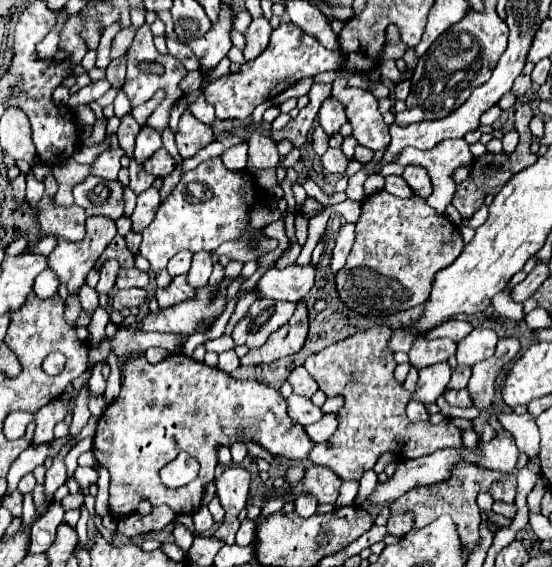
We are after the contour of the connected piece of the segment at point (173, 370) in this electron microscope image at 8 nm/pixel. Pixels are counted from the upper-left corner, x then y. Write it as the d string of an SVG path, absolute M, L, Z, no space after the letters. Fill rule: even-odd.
M182 353L170 355L164 361L152 365L144 355L126 359L122 367L122 391L120 395L106 407L102 417L98 419L96 435L94 435L94 457L100 467L110 473L110 511L118 519L122 515L130 515L136 511L140 499L148 499L152 505L168 505L176 515L194 515L202 505L204 487L214 481L216 467L216 445L232 445L236 441L252 439L260 443L266 451L286 459L304 459L308 457L314 441L306 435L304 427L294 423L288 415L286 399L272 387L258 381L242 381L226 375L216 367L208 367L204 363L194 361ZM180 451L190 453L200 463L200 473L196 481L168 489L160 483L158 471L176 459Z

